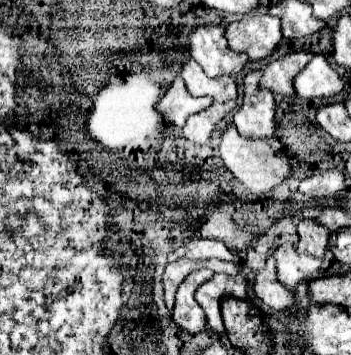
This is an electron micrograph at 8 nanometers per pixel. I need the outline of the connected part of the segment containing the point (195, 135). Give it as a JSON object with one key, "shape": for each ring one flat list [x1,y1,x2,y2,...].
{"shape":[[228,101,228,103,214,103,212,107,208,107,206,111,200,111,196,115,192,115,186,125,184,125,184,137,188,141,192,141,194,145,208,145,212,131,216,129,216,125,236,107,236,101]]}

